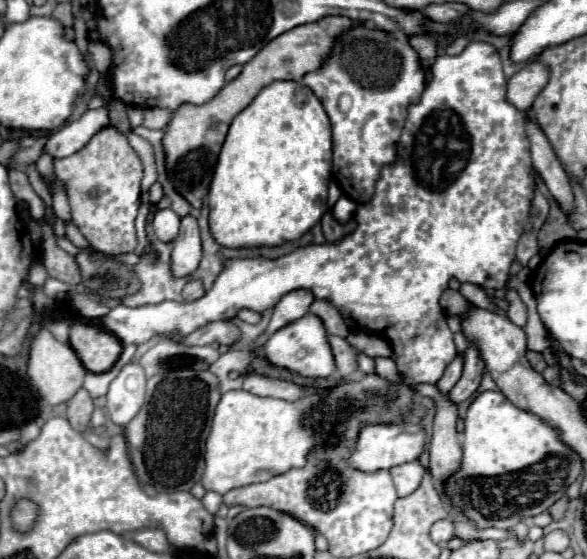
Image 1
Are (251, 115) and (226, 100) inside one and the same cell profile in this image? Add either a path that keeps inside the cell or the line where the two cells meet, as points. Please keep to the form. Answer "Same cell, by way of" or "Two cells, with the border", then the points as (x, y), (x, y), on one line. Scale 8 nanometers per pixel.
Two cells, with the border (211, 184), (214, 170), (232, 120), (246, 106), (249, 106), (252, 100), (260, 93), (260, 90), (268, 86), (269, 83), (280, 80), (301, 81)

